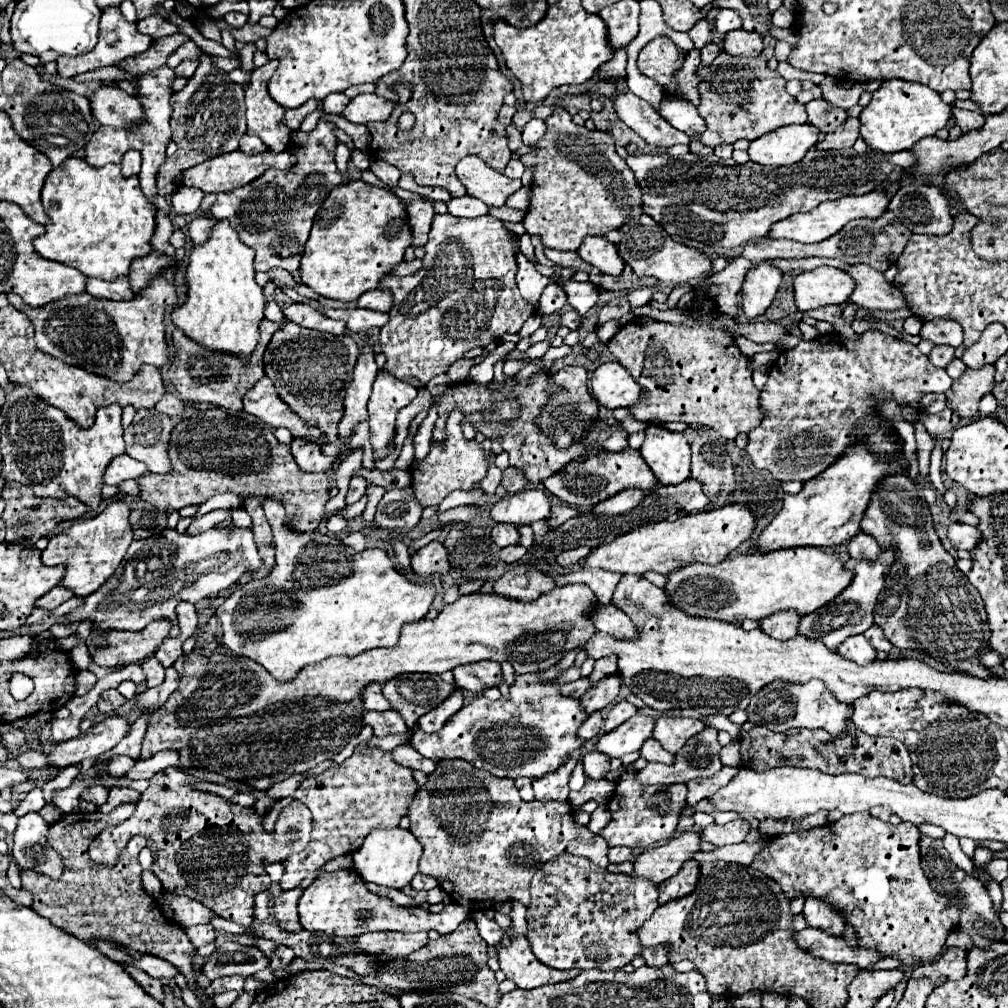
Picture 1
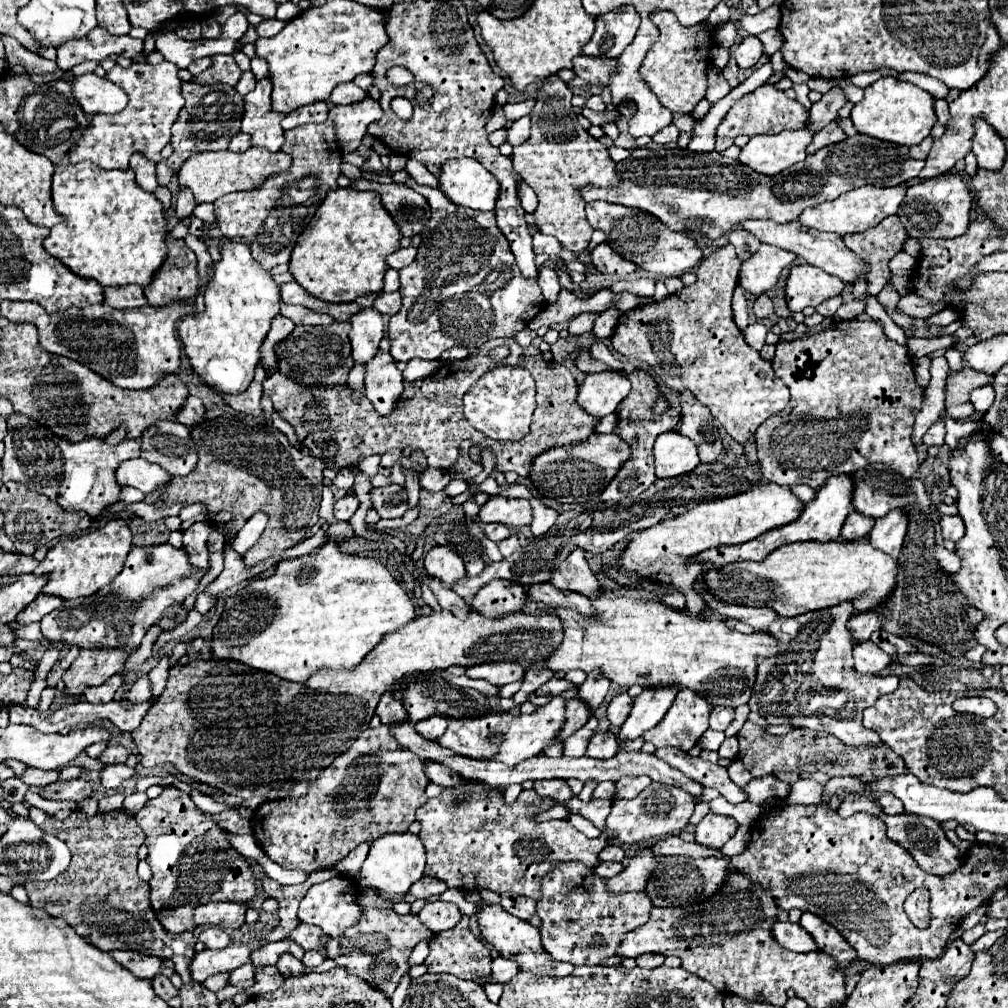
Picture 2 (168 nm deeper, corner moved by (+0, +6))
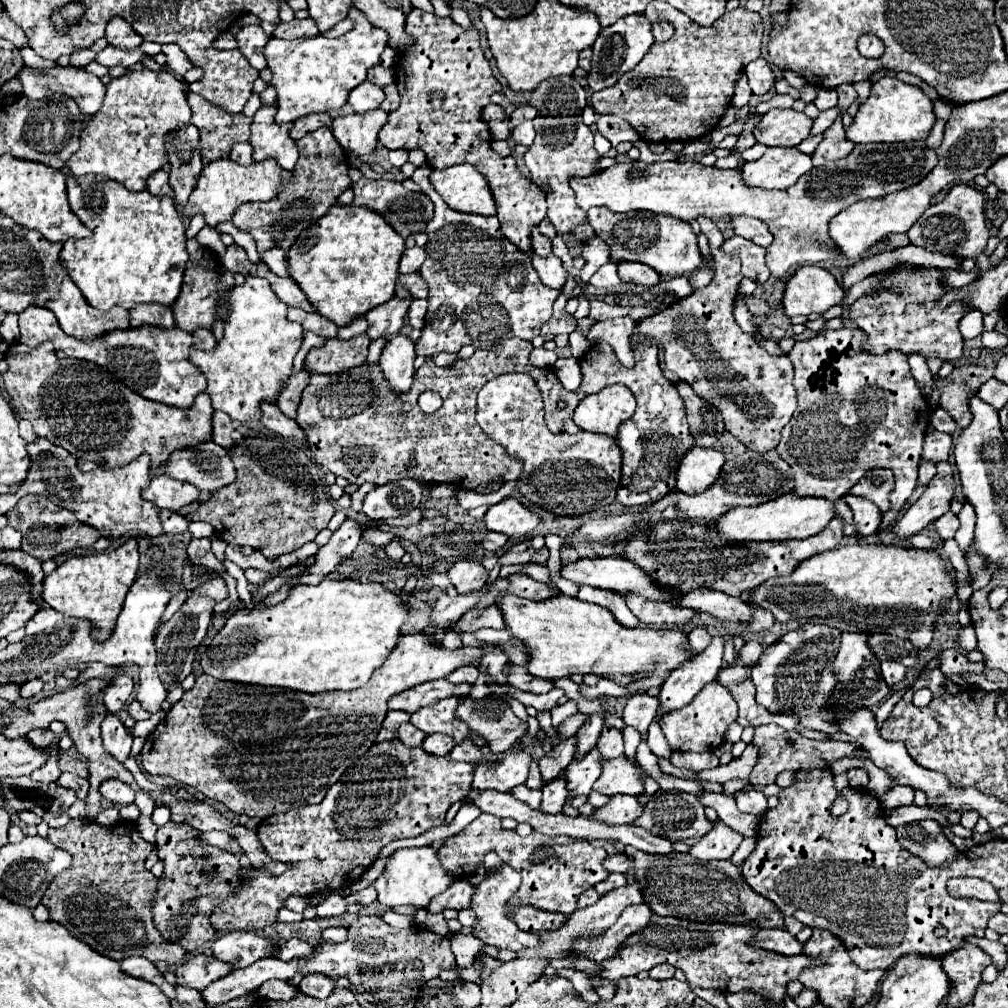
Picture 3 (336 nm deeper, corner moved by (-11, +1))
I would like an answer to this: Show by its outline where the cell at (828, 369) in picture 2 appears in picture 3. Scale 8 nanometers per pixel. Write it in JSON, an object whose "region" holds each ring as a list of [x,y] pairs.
{"region":[[[860,329],[824,331],[808,341],[796,341],[788,353],[794,365],[794,387],[798,391],[798,409],[782,429],[782,439],[776,447],[778,455],[790,465],[796,495],[838,499],[848,493],[856,481],[872,467],[888,467],[895,477],[895,487],[890,495],[890,511],[882,515],[882,529],[896,521],[900,509],[912,495],[918,483],[918,463],[924,445],[924,435],[930,419],[930,403],[922,395],[916,379],[910,373],[908,355],[902,351],[886,351],[882,355],[866,353],[864,341],[868,335]]]}

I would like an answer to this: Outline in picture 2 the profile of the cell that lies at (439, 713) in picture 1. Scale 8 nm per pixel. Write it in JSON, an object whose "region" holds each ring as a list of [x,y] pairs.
{"region":[[[433,716],[433,718],[427,718],[427,720],[423,720],[423,722],[417,722],[417,724],[415,724],[415,730],[417,730],[423,738],[437,740],[437,738],[443,736],[447,724],[449,724],[449,718],[445,718],[445,716]]]}

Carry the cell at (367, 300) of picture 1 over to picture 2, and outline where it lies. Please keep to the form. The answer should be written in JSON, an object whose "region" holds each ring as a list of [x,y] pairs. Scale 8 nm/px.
{"region":[[[383,292],[377,296],[373,308],[379,310],[381,314],[393,316],[393,314],[397,314],[397,310],[401,310],[401,294],[399,292],[391,292],[391,294]]]}

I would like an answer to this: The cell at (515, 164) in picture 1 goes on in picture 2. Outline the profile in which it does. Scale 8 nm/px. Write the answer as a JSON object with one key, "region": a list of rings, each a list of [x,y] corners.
{"region":[[[525,182],[521,184],[521,206],[525,212],[532,214],[538,204],[537,196],[533,190],[523,190],[523,188],[529,188]]]}

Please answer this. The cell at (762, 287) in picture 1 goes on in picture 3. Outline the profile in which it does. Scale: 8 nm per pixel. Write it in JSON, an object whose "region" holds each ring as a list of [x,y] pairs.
{"region":[[[922,141],[912,143],[872,143],[856,145],[854,151],[824,167],[812,167],[796,185],[784,191],[768,191],[762,187],[748,187],[738,169],[706,167],[698,161],[666,161],[642,163],[628,161],[604,169],[596,177],[572,179],[578,205],[588,211],[590,207],[608,207],[610,211],[644,209],[664,213],[680,221],[692,223],[700,217],[720,221],[738,215],[748,215],[764,221],[774,233],[774,243],[766,249],[766,265],[770,273],[780,279],[792,265],[808,265],[810,261],[826,261],[832,257],[828,245],[820,237],[828,237],[828,219],[860,199],[882,197],[920,183],[938,163],[938,157]]]}

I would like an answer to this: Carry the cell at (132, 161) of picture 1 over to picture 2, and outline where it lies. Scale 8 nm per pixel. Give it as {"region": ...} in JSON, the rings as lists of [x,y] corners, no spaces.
{"region":[[[133,154],[131,156],[131,170],[137,174],[137,184],[147,190],[147,192],[155,192],[157,178],[155,178],[155,162],[147,160],[141,154]]]}

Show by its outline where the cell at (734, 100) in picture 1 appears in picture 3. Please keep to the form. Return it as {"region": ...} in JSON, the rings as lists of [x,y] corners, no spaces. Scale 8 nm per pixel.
{"region":[[[770,109],[754,127],[758,143],[770,147],[792,147],[802,143],[812,129],[812,119],[794,109]]]}

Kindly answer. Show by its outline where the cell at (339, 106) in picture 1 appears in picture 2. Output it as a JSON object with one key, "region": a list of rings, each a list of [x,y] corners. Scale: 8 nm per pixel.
{"region":[[[355,82],[341,84],[331,94],[331,102],[333,104],[355,104],[355,102],[361,102],[365,98],[367,98],[367,92],[361,90]]]}

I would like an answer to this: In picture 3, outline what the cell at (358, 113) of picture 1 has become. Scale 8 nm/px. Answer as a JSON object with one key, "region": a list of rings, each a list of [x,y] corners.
{"region":[[[372,109],[368,113],[350,113],[336,117],[332,133],[348,155],[368,155],[376,149],[378,131],[384,127],[388,113],[384,109]]]}

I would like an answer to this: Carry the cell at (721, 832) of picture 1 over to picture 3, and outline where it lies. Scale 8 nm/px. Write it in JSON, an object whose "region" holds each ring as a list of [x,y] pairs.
{"region":[[[718,821],[712,831],[708,831],[696,845],[692,845],[690,855],[700,861],[712,861],[712,859],[730,859],[732,853],[742,843],[744,835],[730,829],[722,821]]]}

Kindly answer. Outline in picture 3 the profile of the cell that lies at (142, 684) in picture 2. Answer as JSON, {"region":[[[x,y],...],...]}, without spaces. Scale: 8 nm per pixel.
{"region":[[[136,699],[128,705],[128,713],[130,713],[136,721],[140,721],[140,719],[148,719],[148,717],[152,715],[152,713],[150,713],[150,711],[146,711],[146,709],[142,707],[142,703],[140,703],[140,701],[136,701]]]}

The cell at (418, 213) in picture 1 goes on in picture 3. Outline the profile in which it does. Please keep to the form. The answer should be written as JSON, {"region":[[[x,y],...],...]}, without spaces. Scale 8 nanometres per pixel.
{"region":[[[362,179],[360,183],[356,183],[354,187],[358,189],[356,191],[356,197],[354,197],[354,205],[362,205],[362,207],[368,207],[372,211],[378,211],[380,215],[384,215],[384,219],[404,237],[408,239],[410,235],[414,233],[424,233],[428,221],[432,219],[434,215],[434,205],[432,201],[422,195],[422,193],[414,193],[414,191],[408,191],[400,185],[400,181],[384,181],[384,185],[378,185],[380,181],[370,181],[370,179]]]}

